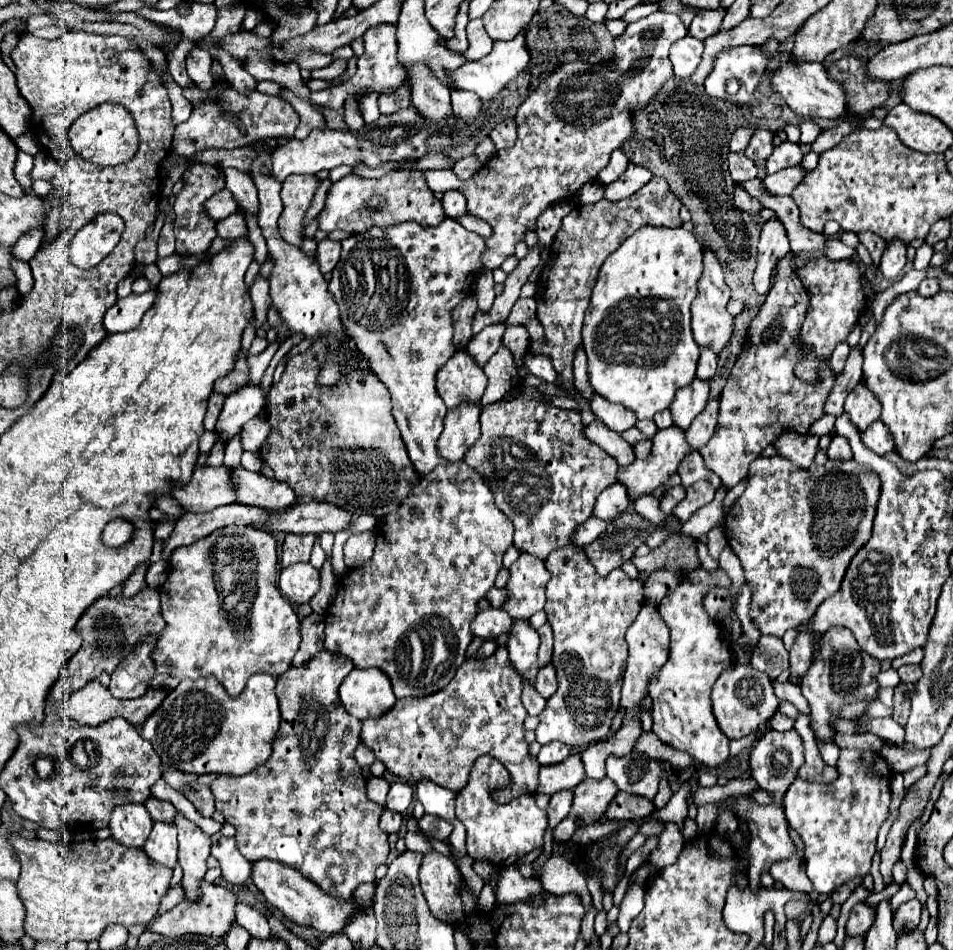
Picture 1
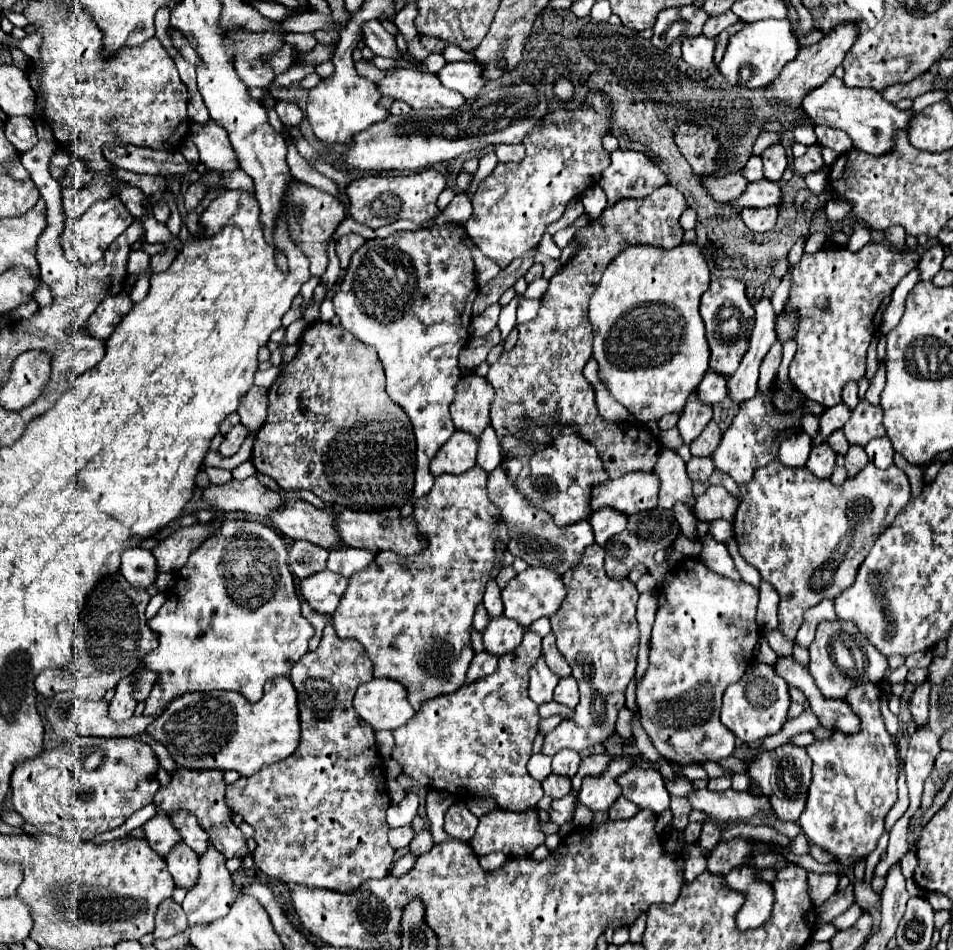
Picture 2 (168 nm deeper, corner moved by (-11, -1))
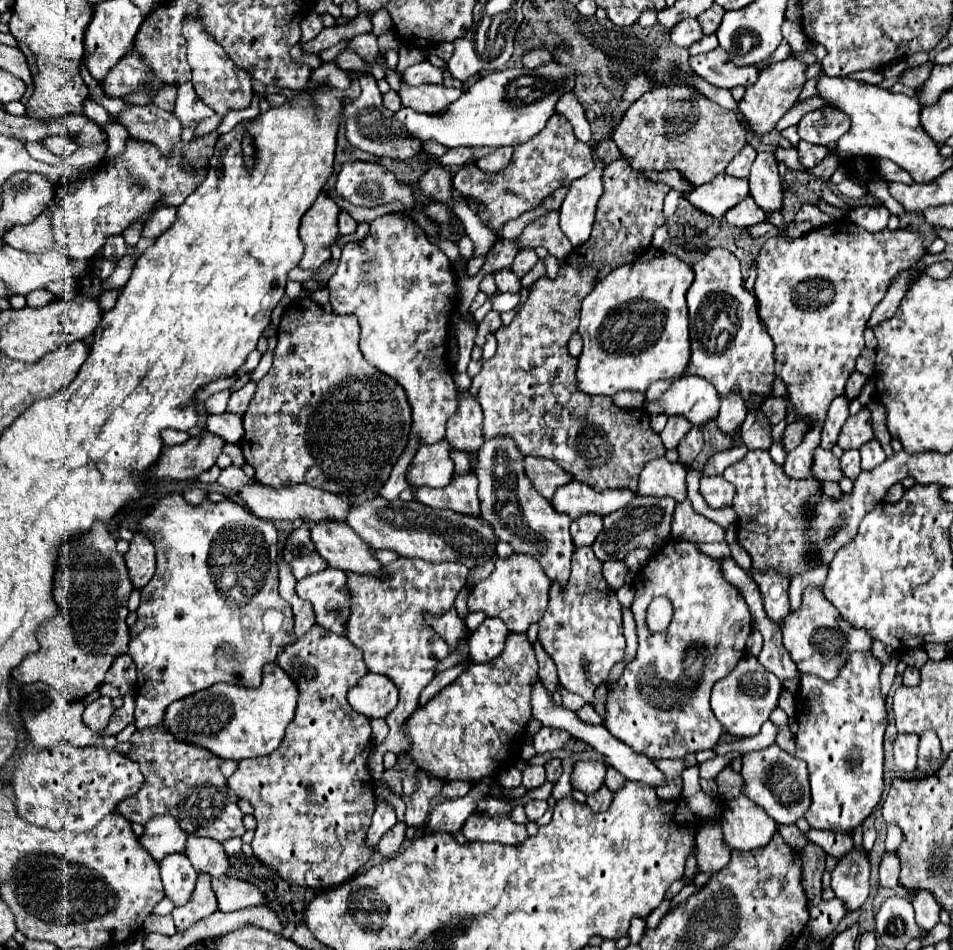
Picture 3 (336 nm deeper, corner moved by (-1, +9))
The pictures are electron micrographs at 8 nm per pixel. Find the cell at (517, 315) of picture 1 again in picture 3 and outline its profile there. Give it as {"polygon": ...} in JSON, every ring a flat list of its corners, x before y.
{"polygon":[[496,293,496,295,490,297,492,309,498,311,498,313,510,311,510,309,514,309,518,305,518,297,520,295,516,295,516,293]]}

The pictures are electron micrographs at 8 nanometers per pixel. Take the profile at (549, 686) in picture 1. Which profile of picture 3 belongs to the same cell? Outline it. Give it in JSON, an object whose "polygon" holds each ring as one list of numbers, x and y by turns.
{"polygon":[[558,687,558,691,562,693,562,705,570,711,578,711,586,705,586,701,580,697,580,695,574,695,574,693,568,693,564,687]]}

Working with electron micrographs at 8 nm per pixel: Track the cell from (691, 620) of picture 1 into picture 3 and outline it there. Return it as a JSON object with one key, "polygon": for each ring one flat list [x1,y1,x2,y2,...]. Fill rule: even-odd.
{"polygon":[[670,539,658,553,654,553,646,567,640,569,632,589,634,601,630,609,638,627,638,653,608,691,604,727,636,753,650,759,682,759,686,753,712,749,722,735,722,725,710,709,710,689,712,683,726,677,746,653,746,639,752,631,746,601,740,591,724,579,720,559,704,555,696,543,682,539],[658,595,666,595,672,601,674,617,666,631,650,633,644,623,644,607,648,607]]}

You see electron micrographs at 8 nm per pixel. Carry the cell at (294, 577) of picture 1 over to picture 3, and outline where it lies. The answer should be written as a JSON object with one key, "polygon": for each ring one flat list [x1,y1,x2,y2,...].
{"polygon":[[328,567,316,575,298,581,296,593,312,603,316,623,324,629,346,635,346,621,350,617,350,591,344,571]]}

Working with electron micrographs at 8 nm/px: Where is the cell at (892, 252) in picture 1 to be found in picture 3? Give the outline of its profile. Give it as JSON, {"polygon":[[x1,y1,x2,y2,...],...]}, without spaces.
{"polygon":[[856,205,850,211,850,219,866,231,882,231,888,225,890,211,884,205]]}

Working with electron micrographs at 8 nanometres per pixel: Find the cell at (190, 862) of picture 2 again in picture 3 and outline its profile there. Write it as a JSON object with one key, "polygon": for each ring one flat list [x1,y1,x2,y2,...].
{"polygon":[[168,855,160,863,160,875,164,883,164,893,174,903,174,907,182,907,184,903,188,903,198,879,198,873,194,871,188,857]]}

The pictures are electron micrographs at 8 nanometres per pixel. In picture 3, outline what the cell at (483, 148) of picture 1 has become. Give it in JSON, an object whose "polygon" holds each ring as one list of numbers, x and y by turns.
{"polygon":[[454,191,454,199,456,199,456,215,462,219,462,223,466,227,466,235,474,243,474,255,472,257,480,257,480,255,488,253,490,247,496,243,496,233,478,223,476,213,472,213,472,209,468,207,468,203,464,201,464,197,458,191]]}

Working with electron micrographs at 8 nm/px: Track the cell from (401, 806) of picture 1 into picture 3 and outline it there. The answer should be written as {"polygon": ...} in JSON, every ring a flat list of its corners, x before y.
{"polygon":[[386,803,378,805,376,811,374,811,374,817,372,817,372,825,368,829,368,835,366,835,366,845,376,853,380,837,386,831,390,831,394,825,396,825,396,813,394,813,394,809,390,809]]}

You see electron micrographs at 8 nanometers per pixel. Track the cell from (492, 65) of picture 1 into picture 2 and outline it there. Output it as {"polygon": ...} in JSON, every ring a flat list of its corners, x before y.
{"polygon":[[446,63,438,71,438,79,444,87,454,89,462,93,466,99,474,99,482,93,482,89,490,83,490,79,484,77,484,67,480,63]]}

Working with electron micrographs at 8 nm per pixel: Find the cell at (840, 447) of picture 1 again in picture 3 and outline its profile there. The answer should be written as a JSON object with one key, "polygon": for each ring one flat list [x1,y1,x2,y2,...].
{"polygon":[[844,451,842,459,840,459,840,465,842,465,844,475,854,481,860,473,860,453,858,451]]}

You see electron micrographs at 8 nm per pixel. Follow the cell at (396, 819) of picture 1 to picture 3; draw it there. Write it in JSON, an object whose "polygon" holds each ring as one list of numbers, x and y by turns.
{"polygon":[[396,823,382,839,380,839,380,853,384,857,392,857,394,853,400,851,402,843,406,839,406,823]]}

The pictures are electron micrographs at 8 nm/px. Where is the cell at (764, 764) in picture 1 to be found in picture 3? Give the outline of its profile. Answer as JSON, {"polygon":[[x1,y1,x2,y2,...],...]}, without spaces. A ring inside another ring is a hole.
{"polygon":[[772,743,766,749,750,751,750,753,742,755,742,777,744,777,742,793,750,801,760,805,778,825,796,823,810,807,810,785,808,785,806,763,802,763,800,759,782,751,776,743],[792,791,800,793,800,801,796,805,788,805,788,797]]}

